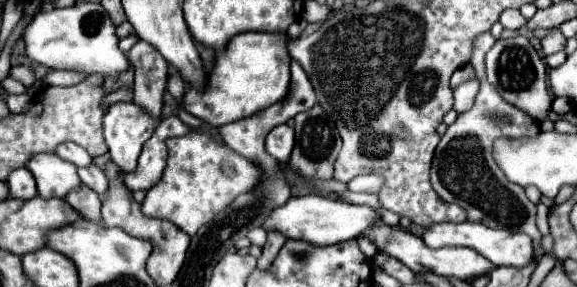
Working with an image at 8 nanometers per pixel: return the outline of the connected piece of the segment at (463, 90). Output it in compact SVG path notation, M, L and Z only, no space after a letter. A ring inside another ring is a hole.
M471 79L471 81L461 83L461 85L453 91L453 109L455 109L457 113L463 113L463 111L467 111L469 107L473 107L473 101L475 101L477 91L479 91L479 81L477 81L477 79Z

